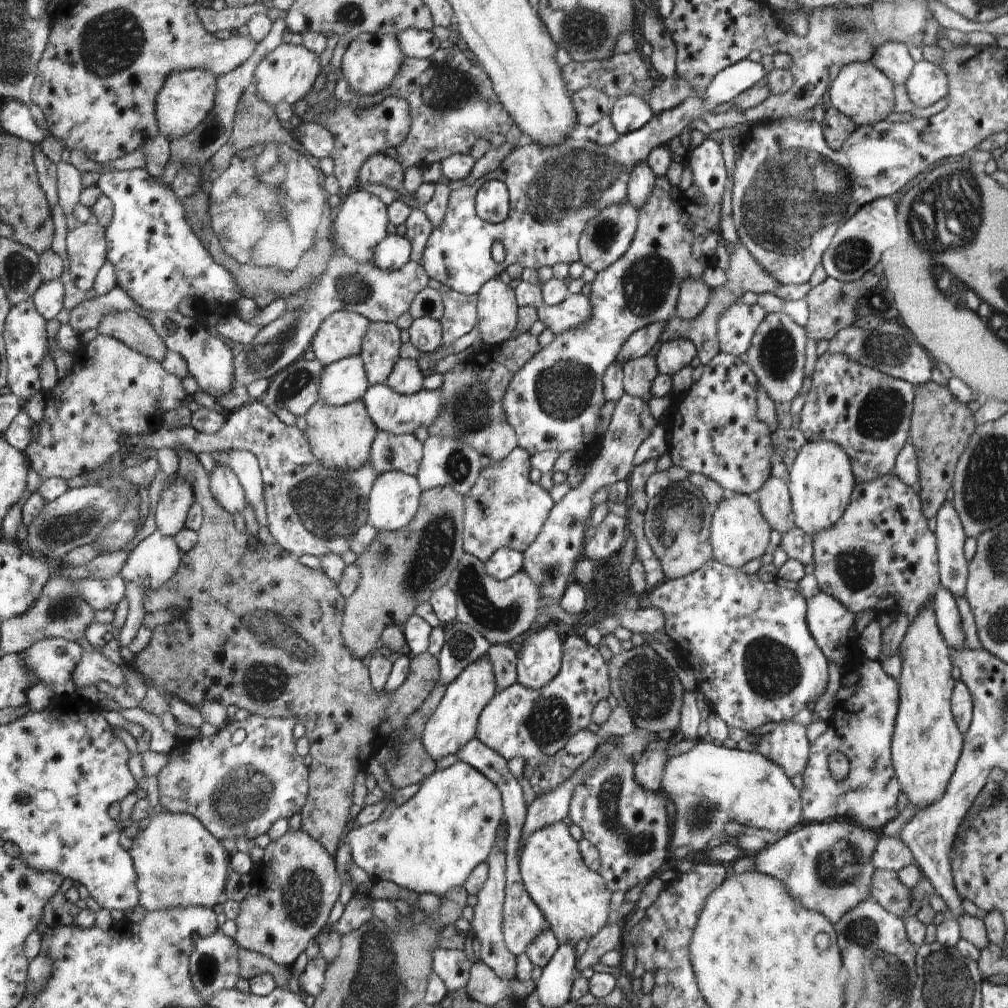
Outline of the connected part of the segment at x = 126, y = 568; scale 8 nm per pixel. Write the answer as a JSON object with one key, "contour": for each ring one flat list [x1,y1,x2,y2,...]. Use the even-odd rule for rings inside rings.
{"contour":[[156,530,150,536,142,539,142,542,131,550,124,566,120,569,119,575,125,580,125,597,128,599,127,619,119,632,119,645,128,646,138,628,142,626,145,610,145,595,153,590,160,588,166,581,170,580,181,568,182,550,177,545,175,537,163,535]]}

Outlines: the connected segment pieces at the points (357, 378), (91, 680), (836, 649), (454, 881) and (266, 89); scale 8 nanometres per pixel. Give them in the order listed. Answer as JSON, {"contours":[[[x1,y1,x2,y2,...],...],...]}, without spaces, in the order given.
{"contours":[[[360,356,326,365,318,381,319,400,334,406,361,401,368,390,368,375]],[[96,648,84,651,80,662,73,672,73,683,76,688,84,689,98,681,106,681,114,690,124,684,127,666,115,665]],[[822,592,807,600,807,625,811,635,815,638,814,642,825,654,825,657,834,662,839,668,842,676,852,672,854,664,844,664,846,656,850,654,850,638,848,633,852,633,854,628,855,614,848,610,840,601]],[[458,759,452,766,446,769,436,769,433,775,430,775,425,781,422,781,420,789,414,796,408,799,399,808,395,808,395,810,387,816,382,817,383,820,380,818,370,824,360,826,352,825,350,832,346,835,345,842,348,843,351,848,353,864,360,866,364,872,367,872,373,884,380,880,389,880,395,882,398,886,402,886,402,888,414,890,414,892,420,895,422,893,432,893,438,897,442,897,448,893,450,889,464,886,466,880,469,878,469,874,472,873,478,865,488,860,490,849,493,849,493,842,497,840,498,825,502,824,502,821,504,821,504,799,497,785,489,778,486,778,486,775,483,775,481,771,470,766,469,763,462,762]],[[282,43,258,63,253,85,270,106,275,106,280,101,289,102,291,105,302,102,304,97,309,97,309,90,315,90,314,86,318,86,318,78,322,78,321,56,322,54,316,54,304,45]]]}

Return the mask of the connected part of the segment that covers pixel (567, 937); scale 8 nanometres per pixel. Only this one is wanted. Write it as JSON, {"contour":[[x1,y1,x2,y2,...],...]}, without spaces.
{"contour":[[560,821,552,826,545,826,530,835,519,856,519,869,521,881,524,883,530,898,542,911,549,929,557,935,557,941,560,945,564,943,576,945,582,938,594,938,596,933,606,926,608,914,610,914,612,891,607,884,604,884,604,879,600,873,592,870,584,861,580,842,572,838,569,826,564,822]]}

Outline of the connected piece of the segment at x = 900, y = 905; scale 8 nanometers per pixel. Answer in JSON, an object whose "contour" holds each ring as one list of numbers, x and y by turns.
{"contour":[[875,869,871,878,871,896,880,906,902,919,912,902,909,888,900,882,897,872,888,869]]}

